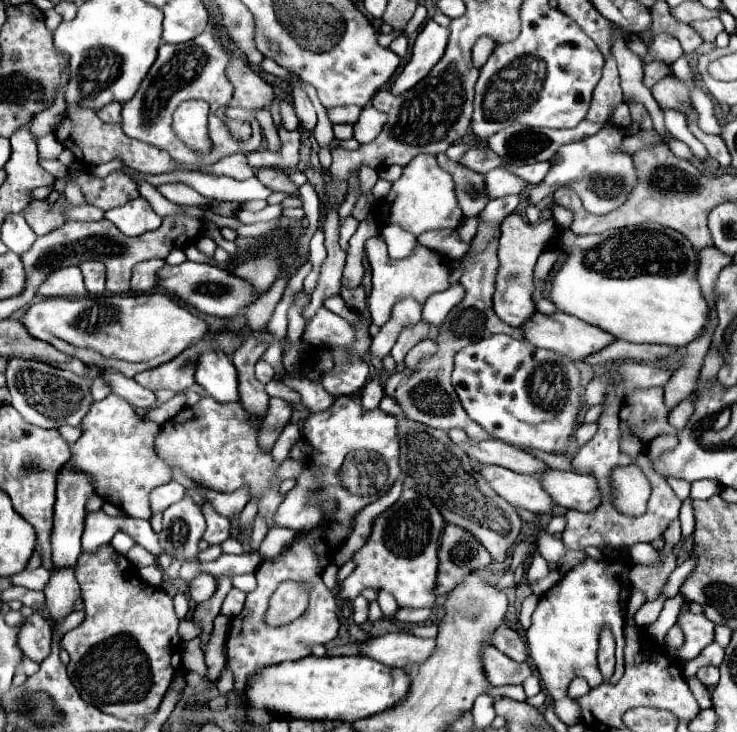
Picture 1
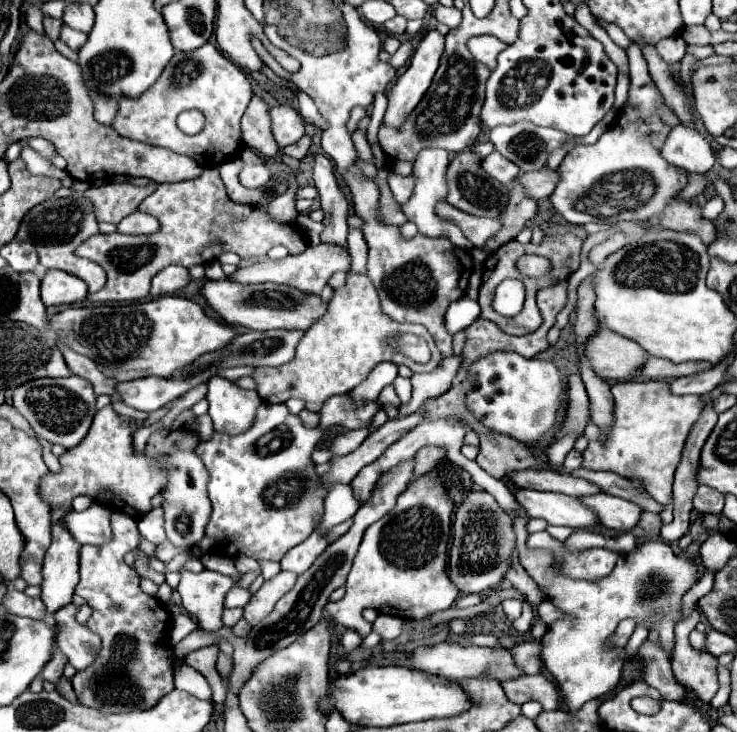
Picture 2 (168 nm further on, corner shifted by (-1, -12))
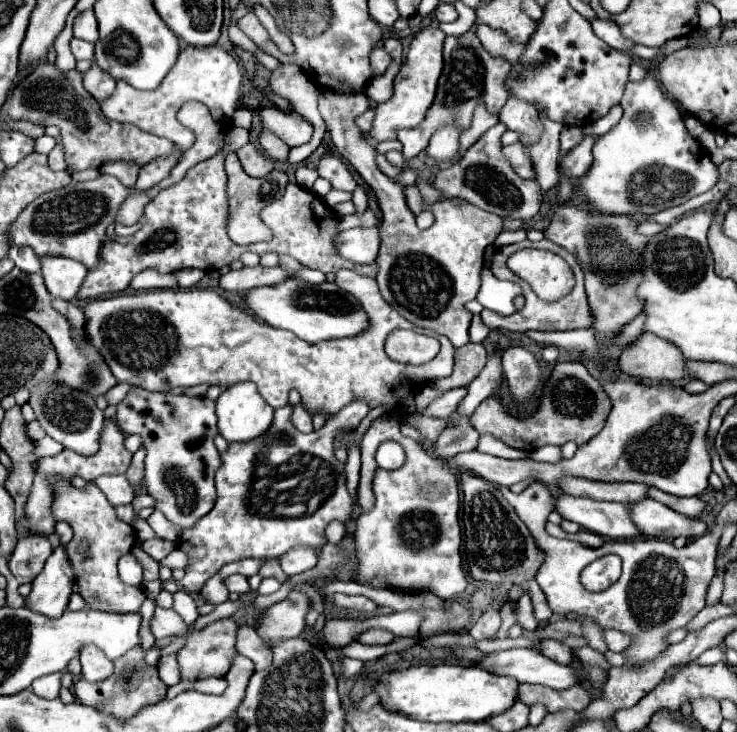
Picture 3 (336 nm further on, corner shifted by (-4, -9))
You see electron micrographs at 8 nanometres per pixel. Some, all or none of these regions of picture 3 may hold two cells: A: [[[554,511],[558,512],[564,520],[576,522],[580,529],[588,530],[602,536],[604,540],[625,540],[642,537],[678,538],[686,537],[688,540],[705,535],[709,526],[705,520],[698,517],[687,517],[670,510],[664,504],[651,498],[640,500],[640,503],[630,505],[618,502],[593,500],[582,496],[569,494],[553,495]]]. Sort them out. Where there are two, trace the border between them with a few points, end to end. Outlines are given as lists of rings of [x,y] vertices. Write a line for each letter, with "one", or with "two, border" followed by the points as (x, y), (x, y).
A: two, border (627, 506), (628, 516), (641, 535)

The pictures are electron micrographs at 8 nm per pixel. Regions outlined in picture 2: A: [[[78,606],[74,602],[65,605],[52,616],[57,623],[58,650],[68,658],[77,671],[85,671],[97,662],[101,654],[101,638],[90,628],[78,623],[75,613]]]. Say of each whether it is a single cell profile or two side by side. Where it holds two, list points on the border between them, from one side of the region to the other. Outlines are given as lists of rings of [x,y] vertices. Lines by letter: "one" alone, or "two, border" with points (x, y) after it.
A: one

